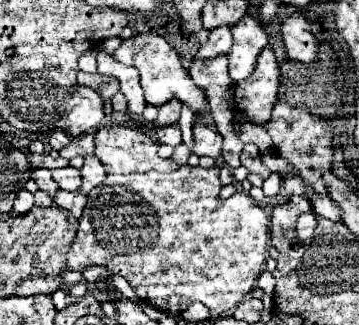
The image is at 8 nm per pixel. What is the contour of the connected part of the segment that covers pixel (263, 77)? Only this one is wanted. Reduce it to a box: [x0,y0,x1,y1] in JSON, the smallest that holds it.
[235,46,279,124]

